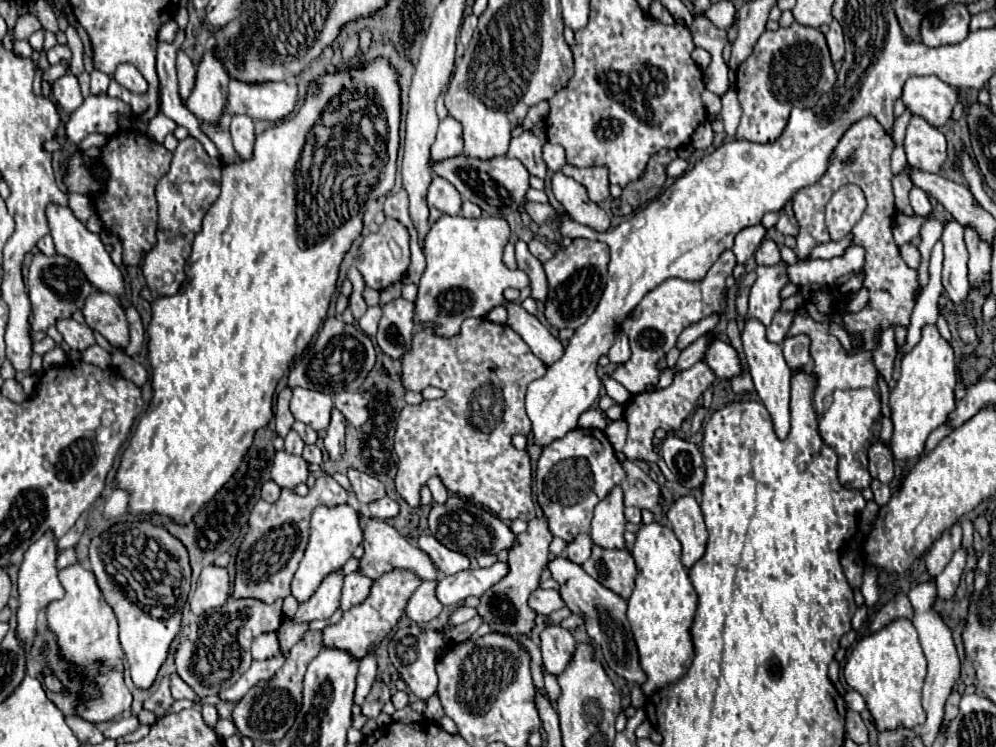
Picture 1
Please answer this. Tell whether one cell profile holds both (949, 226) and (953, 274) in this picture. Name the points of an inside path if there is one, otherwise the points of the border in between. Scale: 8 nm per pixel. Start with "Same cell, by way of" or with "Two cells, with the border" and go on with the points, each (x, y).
Same cell, by way of (953, 253)

